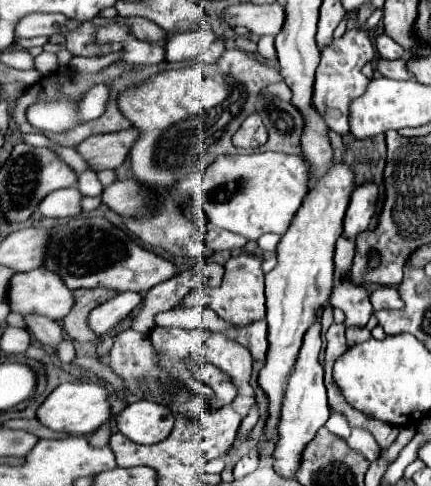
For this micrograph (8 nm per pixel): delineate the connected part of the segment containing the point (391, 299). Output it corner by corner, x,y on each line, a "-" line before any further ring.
383,286
371,292
371,304
373,310
383,310
383,308
403,308
403,300
393,286

